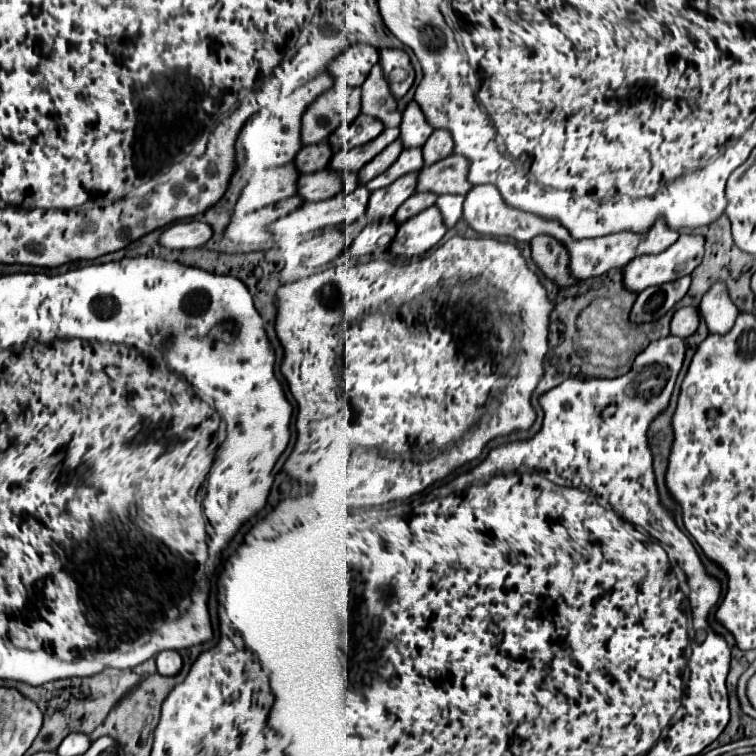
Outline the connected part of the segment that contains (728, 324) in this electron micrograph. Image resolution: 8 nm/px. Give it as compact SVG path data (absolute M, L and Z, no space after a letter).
M716 283L706 291L700 303L700 313L706 319L710 333L728 333L732 329L738 309L734 307L724 283Z

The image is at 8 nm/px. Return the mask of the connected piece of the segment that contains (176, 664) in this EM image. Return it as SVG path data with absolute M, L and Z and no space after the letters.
M162 651L156 655L156 667L160 675L172 677L182 669L182 657L178 655L178 651Z

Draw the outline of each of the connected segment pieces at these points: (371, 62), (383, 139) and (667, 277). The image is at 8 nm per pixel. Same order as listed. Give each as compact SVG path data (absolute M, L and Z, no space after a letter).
M354 43L350 45L340 57L336 57L328 73L334 75L336 81L346 83L350 87L358 87L366 81L370 69L378 63L378 49L366 43Z
M384 129L372 143L354 147L354 149L344 149L338 151L332 157L330 169L332 171L360 171L368 161L372 161L384 147L388 147L396 137L400 135L398 129Z
M680 235L680 239L672 247L668 247L666 251L662 251L658 255L644 255L644 257L632 259L624 269L624 285L626 285L626 289L640 293L652 285L664 285L664 283L676 281L684 275L690 275L700 265L702 257L704 257L704 237Z

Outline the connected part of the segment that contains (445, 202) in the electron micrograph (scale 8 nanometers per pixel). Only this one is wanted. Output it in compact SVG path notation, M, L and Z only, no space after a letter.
M440 195L438 197L436 205L442 211L446 227L454 227L456 221L462 217L462 203L464 203L462 195Z

